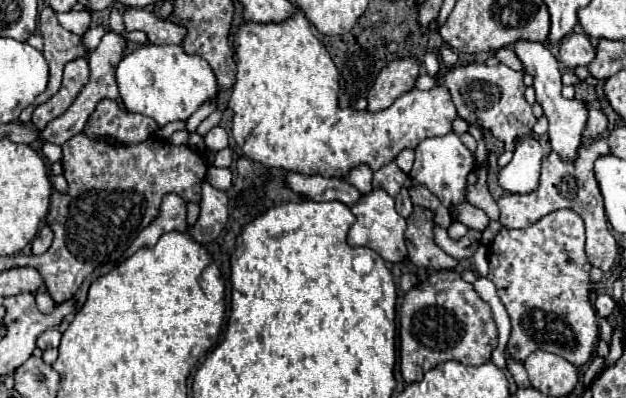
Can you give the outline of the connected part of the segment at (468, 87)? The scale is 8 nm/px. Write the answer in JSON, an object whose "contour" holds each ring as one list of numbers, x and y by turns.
{"contour":[[467,63,455,65,445,75,437,77,437,85,445,87,451,93,451,101,457,107,457,115,471,125,479,125,485,131,491,131,495,139,503,141,505,150,513,151,515,139,531,135,537,117,533,115,531,105,523,97,523,77,521,73,505,67,495,65,489,67,485,63]]}

